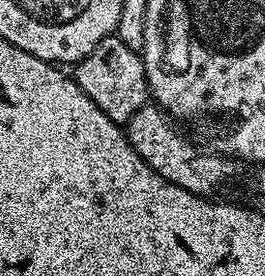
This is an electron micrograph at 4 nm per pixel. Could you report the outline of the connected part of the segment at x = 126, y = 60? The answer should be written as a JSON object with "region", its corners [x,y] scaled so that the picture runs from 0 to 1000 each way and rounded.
{"region":[[[438,123],[396,130],[275,250],[279,290],[408,413],[408,428],[434,449],[460,457],[558,370],[558,322],[551,315],[551,257],[532,199],[509,178],[468,167]]]}

